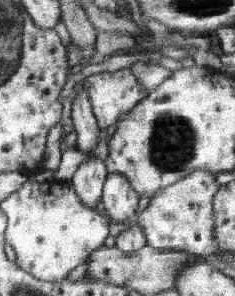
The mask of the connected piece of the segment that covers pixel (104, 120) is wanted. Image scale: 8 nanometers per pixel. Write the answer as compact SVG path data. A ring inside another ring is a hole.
M130 68L90 75L84 84L102 130L116 124L150 94Z

